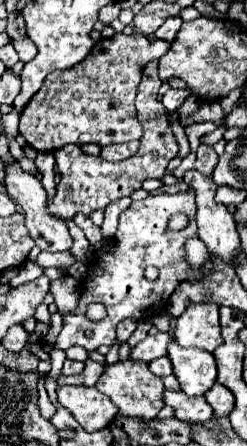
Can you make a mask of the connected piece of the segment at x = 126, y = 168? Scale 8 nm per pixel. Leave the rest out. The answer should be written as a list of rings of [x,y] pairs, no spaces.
[[[149,61],[143,69],[141,83],[137,87],[137,117],[141,121],[143,145],[138,152],[129,157],[127,161],[109,163],[101,157],[85,155],[77,145],[67,145],[59,151],[55,151],[55,163],[61,173],[61,181],[57,185],[57,195],[47,201],[49,211],[59,219],[73,219],[75,213],[91,215],[95,209],[105,209],[109,203],[131,195],[135,189],[141,189],[141,183],[145,179],[161,179],[167,171],[167,165],[173,157],[179,153],[177,139],[171,131],[171,115],[167,109],[163,109],[163,103],[159,101],[159,87],[161,79],[157,75],[157,61]]]

